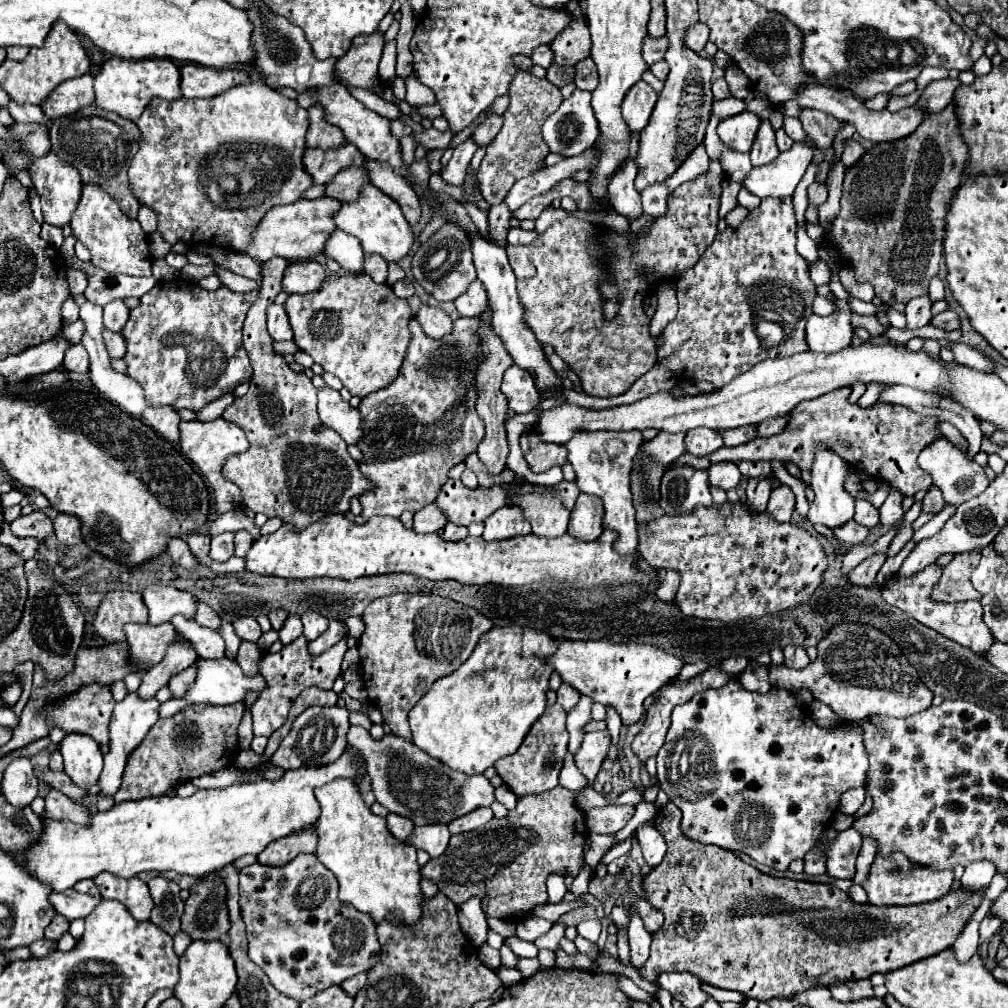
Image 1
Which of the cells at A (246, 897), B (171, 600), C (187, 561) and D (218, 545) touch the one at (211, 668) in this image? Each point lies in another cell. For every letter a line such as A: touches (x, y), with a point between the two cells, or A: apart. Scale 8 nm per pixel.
A: apart
B: apart
C: apart
D: apart

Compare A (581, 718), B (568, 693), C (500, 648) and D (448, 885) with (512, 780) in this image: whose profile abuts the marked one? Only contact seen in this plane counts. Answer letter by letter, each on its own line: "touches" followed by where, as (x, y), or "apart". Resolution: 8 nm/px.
A: touches (567, 731)
B: touches (562, 707)
C: touches (523, 738)
D: touches (537, 794)

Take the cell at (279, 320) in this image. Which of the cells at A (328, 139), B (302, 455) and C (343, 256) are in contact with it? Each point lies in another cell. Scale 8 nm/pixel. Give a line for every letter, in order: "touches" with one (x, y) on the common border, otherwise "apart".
A: apart
B: touches (266, 323)
C: apart

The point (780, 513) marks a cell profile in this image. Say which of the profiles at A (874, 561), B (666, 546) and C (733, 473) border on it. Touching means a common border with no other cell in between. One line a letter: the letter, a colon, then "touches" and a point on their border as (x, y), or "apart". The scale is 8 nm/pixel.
A: apart
B: touches (775, 519)
C: apart

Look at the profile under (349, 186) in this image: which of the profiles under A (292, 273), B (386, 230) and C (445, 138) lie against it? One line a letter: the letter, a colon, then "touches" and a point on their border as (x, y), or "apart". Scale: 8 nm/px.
A: apart
B: touches (359, 194)
C: apart

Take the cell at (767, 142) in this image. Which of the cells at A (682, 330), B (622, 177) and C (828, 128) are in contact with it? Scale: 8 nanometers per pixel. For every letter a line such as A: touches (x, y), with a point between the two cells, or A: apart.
A: apart
B: apart
C: apart

